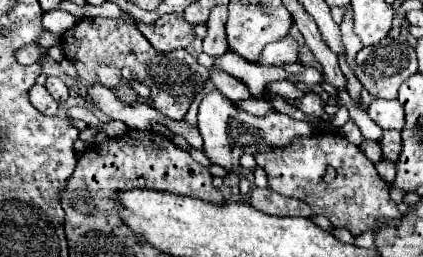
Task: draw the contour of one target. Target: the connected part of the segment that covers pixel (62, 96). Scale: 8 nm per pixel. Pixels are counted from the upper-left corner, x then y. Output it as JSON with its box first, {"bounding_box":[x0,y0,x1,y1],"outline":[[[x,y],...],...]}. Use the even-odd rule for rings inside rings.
{"bounding_box":[46,76,68,102],"outline":[[[50,76],[50,82],[46,82],[46,88],[48,92],[58,100],[58,102],[66,102],[68,100],[68,86],[56,78],[56,76]]]}

